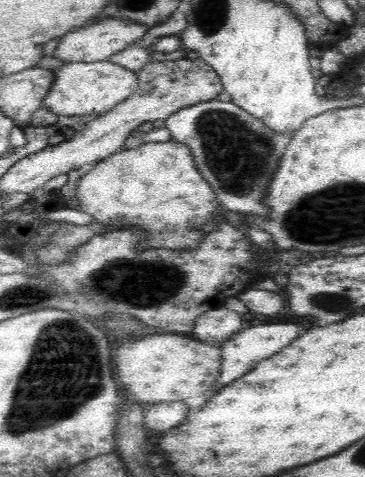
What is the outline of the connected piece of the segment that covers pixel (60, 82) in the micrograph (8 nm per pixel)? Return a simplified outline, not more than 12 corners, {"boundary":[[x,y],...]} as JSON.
{"boundary":[[68,62],[41,108],[100,115],[134,94],[135,72]]}

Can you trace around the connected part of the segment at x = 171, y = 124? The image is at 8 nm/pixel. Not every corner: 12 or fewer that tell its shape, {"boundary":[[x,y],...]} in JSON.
{"boundary":[[219,99],[165,118],[224,208],[263,198],[294,131]]}

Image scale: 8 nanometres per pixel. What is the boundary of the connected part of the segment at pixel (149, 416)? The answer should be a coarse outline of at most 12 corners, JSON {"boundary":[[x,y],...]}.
{"boundary":[[185,401],[144,407],[145,428],[168,430],[184,422]]}

